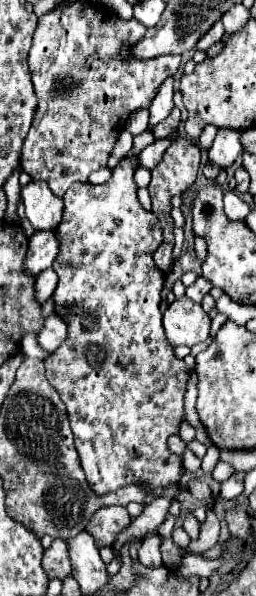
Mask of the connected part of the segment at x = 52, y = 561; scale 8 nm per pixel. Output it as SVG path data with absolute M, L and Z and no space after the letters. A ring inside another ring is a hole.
M54 539L50 549L44 551L42 557L42 567L48 575L48 579L64 579L70 575L70 559L68 559L68 549L64 539Z

